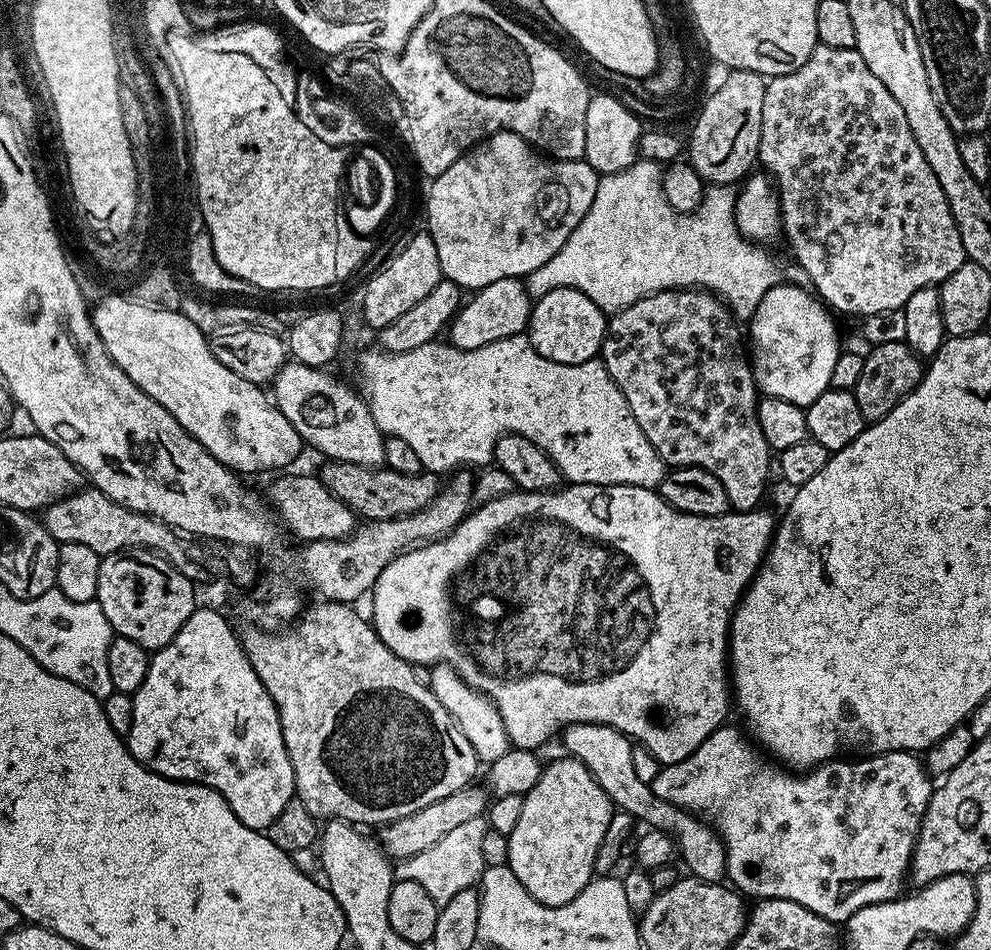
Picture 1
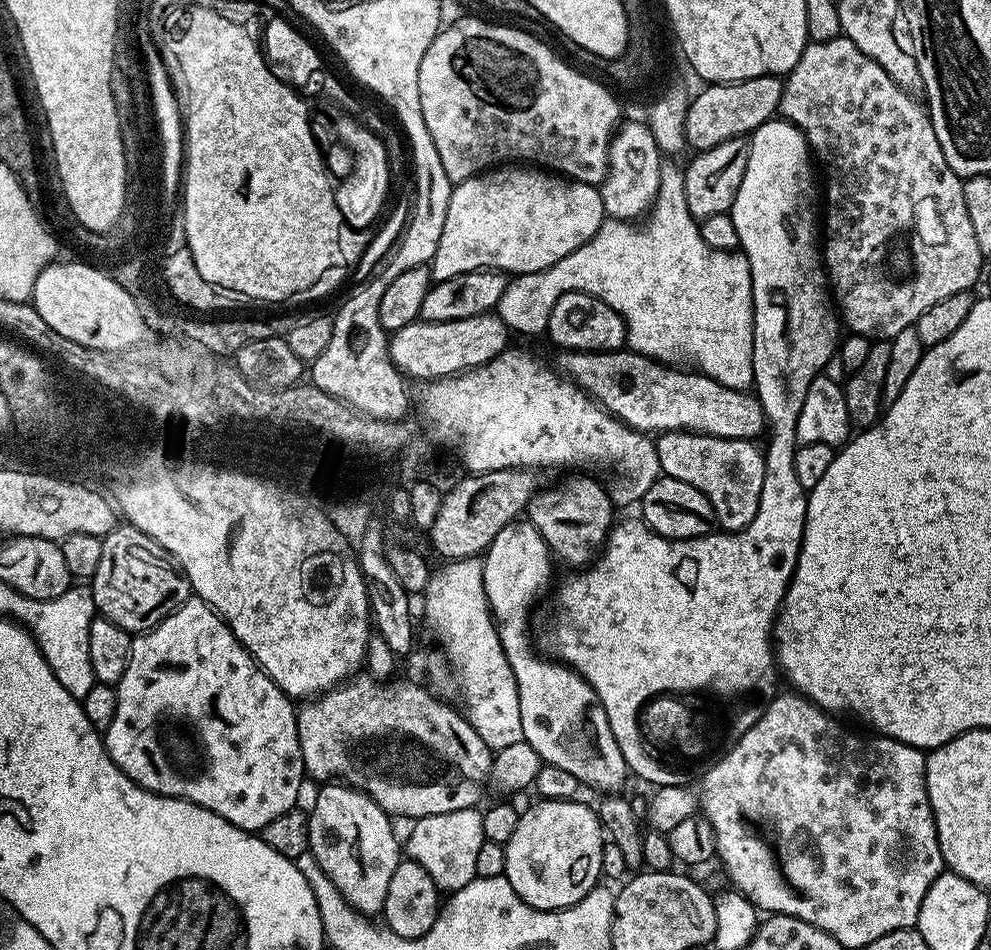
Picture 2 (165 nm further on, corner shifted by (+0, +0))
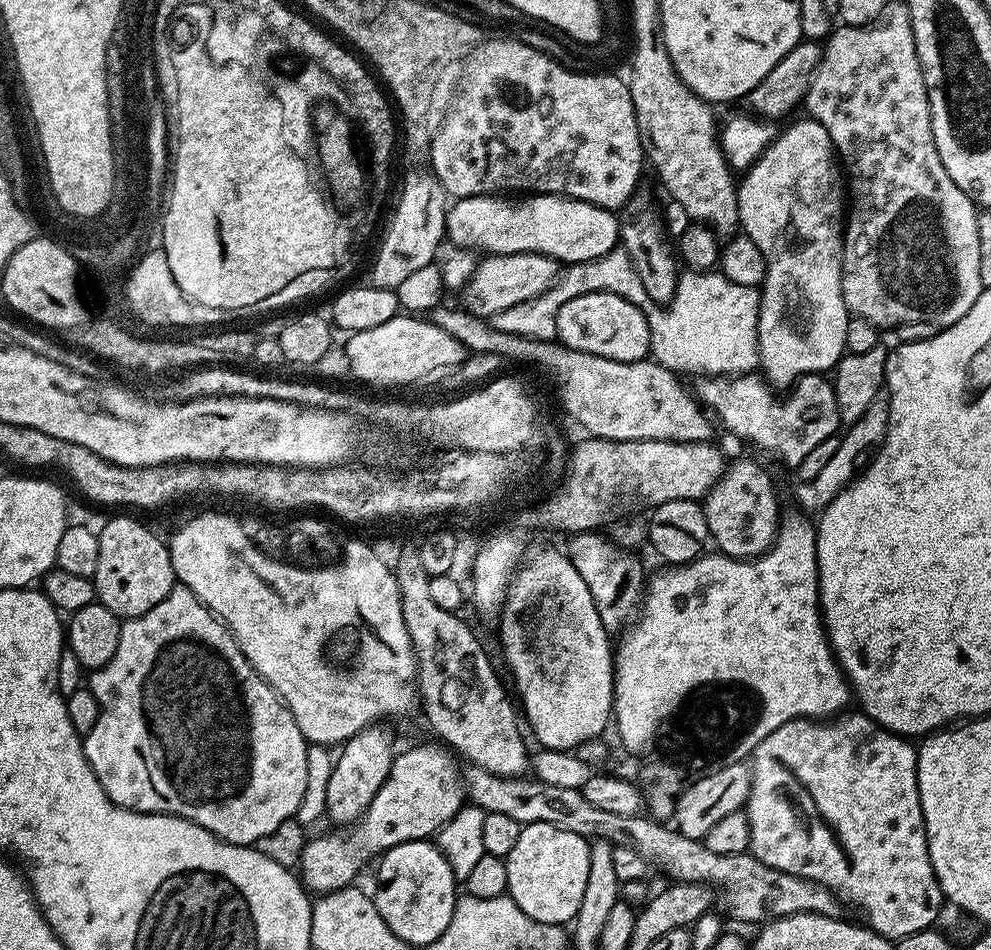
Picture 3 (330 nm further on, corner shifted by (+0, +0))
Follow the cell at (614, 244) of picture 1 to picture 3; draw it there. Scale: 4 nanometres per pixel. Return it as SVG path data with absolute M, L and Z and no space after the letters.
M620 246L596 260L567 265L550 290L538 294L538 298L530 298L530 302L518 302L518 306L494 314L490 322L506 334L518 334L531 340L556 340L558 310L562 310L570 298L595 292L618 294L644 311L650 326L651 355L657 364L666 366L671 372L693 372L696 378L747 376L760 368L760 292L756 288L738 286L738 282L730 282L719 270L684 270L679 273L673 300L661 306L647 296L632 260Z

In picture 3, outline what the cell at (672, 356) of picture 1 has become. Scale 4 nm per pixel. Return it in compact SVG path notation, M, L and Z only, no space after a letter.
M736 460L725 467L719 482L704 497L702 507L711 543L725 556L747 560L772 547L780 531L782 507L776 501L772 480L756 460Z

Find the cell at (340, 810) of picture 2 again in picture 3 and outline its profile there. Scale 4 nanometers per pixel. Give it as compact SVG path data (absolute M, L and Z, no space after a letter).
M384 722L371 724L344 741L335 757L330 774L330 783L326 786L326 798L322 808L328 811L328 816L336 826L351 826L359 820L361 814L374 802L374 794L386 782L390 774L394 749L397 747L396 736Z

